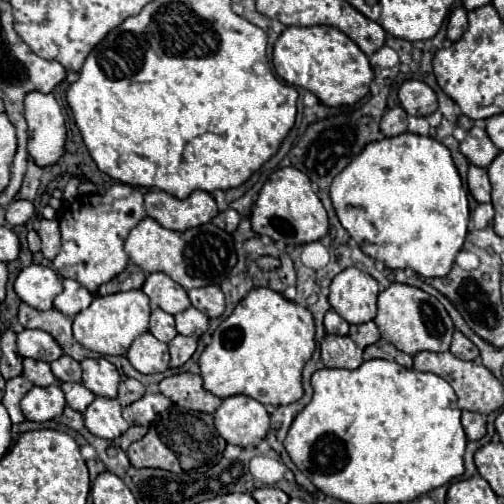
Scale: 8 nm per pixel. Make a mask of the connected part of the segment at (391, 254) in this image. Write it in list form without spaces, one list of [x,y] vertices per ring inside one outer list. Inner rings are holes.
[[[401,133],[391,139],[369,143],[331,183],[331,201],[341,225],[355,235],[361,251],[389,269],[413,269],[421,277],[445,277],[463,247],[469,223],[467,191],[463,189],[451,153],[433,137]]]

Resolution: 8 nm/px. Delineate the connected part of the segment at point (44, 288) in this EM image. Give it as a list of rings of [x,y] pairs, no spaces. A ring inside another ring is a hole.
[[[29,265],[15,279],[15,293],[33,309],[51,309],[53,299],[63,291],[63,279],[45,265]]]

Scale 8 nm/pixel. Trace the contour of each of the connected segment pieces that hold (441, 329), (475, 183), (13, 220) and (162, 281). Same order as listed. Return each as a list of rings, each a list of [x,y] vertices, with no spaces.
[[[393,283],[379,293],[377,317],[373,321],[377,323],[381,337],[407,355],[417,355],[419,351],[447,351],[455,331],[449,313],[433,295],[403,283]]]
[[[469,167],[467,175],[467,187],[477,203],[489,203],[491,201],[491,183],[487,177],[487,171],[483,167]]]
[[[15,199],[13,203],[7,205],[7,221],[9,225],[23,225],[31,219],[33,215],[33,203],[31,201],[23,201],[23,199]]]
[[[151,273],[143,283],[143,293],[151,299],[151,305],[171,315],[177,315],[191,307],[187,291],[165,273]]]

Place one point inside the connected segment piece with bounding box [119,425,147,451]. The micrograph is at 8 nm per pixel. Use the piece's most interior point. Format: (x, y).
(134, 433)

